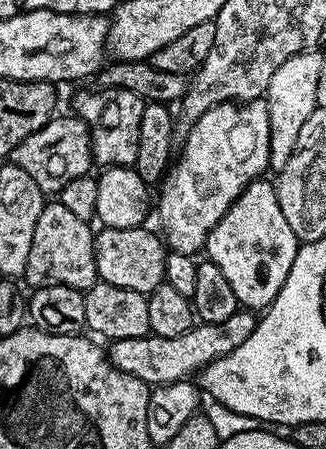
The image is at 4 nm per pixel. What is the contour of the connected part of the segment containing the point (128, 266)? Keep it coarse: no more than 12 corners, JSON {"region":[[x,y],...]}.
{"region":[[103,227],[95,237],[102,282],[150,295],[165,281],[164,240]]}

